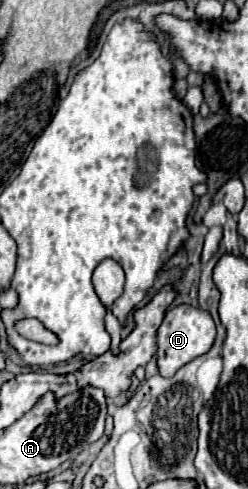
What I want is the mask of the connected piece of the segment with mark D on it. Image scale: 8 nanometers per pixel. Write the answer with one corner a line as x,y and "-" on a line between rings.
179,304
175,308
171,308
163,322
161,328
157,330
157,368
159,374
169,378
173,376
181,366
185,366
187,362
191,362
193,358
209,352
209,348
213,346
215,340
215,324
213,318
209,316
209,312
201,310
201,308
193,308
189,304

